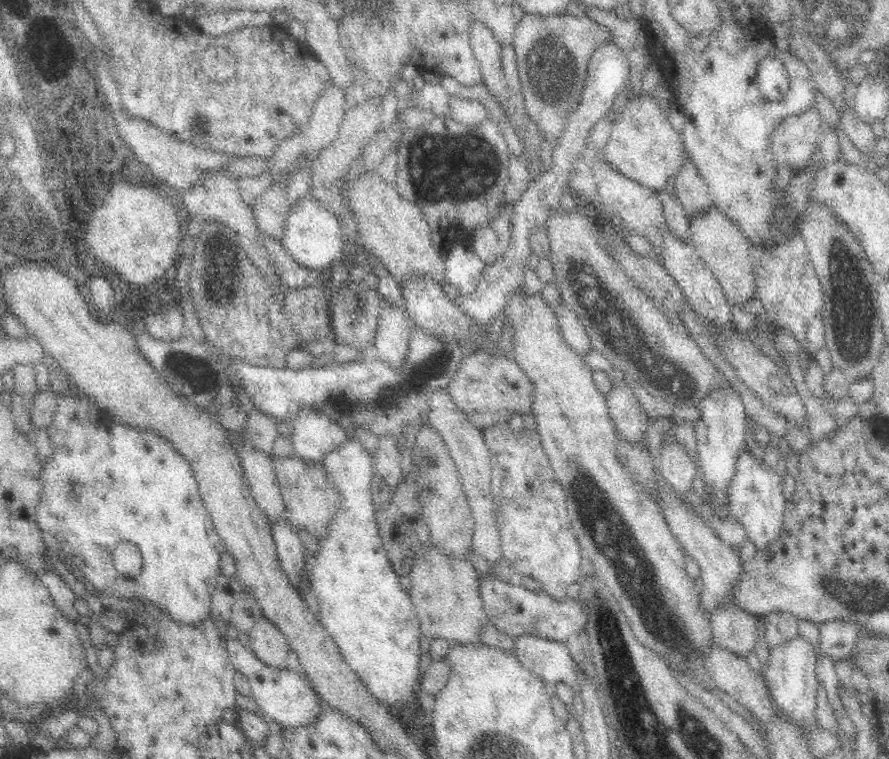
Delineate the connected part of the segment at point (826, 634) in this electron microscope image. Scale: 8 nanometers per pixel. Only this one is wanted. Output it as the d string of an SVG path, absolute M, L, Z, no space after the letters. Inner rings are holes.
M831 620L819 626L819 648L836 662L850 657L860 641L862 626L855 620Z

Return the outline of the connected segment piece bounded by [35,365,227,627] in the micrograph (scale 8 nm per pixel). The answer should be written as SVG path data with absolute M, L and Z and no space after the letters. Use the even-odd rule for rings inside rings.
M48 366L47 372L50 374L50 383L48 388L50 392L55 394L57 398L56 407L54 407L54 414L51 424L46 430L46 434L49 437L49 443L52 447L53 454L41 462L42 468L40 472L40 494L39 502L36 506L36 520L39 529L42 532L48 532L50 536L53 536L62 546L62 552L68 560L71 561L72 567L82 571L85 579L89 580L96 590L100 593L108 595L115 595L121 599L133 598L143 600L145 604L152 604L156 609L160 609L160 613L166 614L168 619L180 624L190 627L197 627L201 625L208 617L211 616L211 598L214 587L218 584L218 579L222 575L220 571L220 558L222 554L227 552L224 541L220 538L220 535L216 532L212 517L208 518L208 510L206 505L200 497L200 491L195 479L194 473L192 472L190 463L183 457L180 456L180 452L176 450L176 447L172 445L168 440L164 439L156 431L146 428L138 428L122 423L115 423L106 414L98 412L97 408L94 407L89 401L88 397L84 397L79 393L79 390L72 383L72 379L68 377L66 371L60 369L58 366ZM68 480L69 482L75 482L77 486L77 492L79 492L80 500L78 502L71 502L71 496L68 495ZM123 542L129 542L138 547L140 551L141 559L143 560L140 574L134 578L124 578L114 566L113 552L118 544Z

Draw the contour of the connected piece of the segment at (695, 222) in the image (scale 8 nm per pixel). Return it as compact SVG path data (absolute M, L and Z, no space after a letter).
M708 204L708 208L694 212L687 218L689 238L695 246L695 250L704 258L705 265L720 283L727 302L741 306L746 300L753 298L756 266L749 255L750 242L737 223L713 204Z

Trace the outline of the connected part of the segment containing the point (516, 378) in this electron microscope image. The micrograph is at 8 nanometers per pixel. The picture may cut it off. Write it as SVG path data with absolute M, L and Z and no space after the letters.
M467 352L448 387L454 405L466 414L470 425L478 430L492 428L506 422L514 415L530 413L532 386L512 358L504 358L498 352Z

